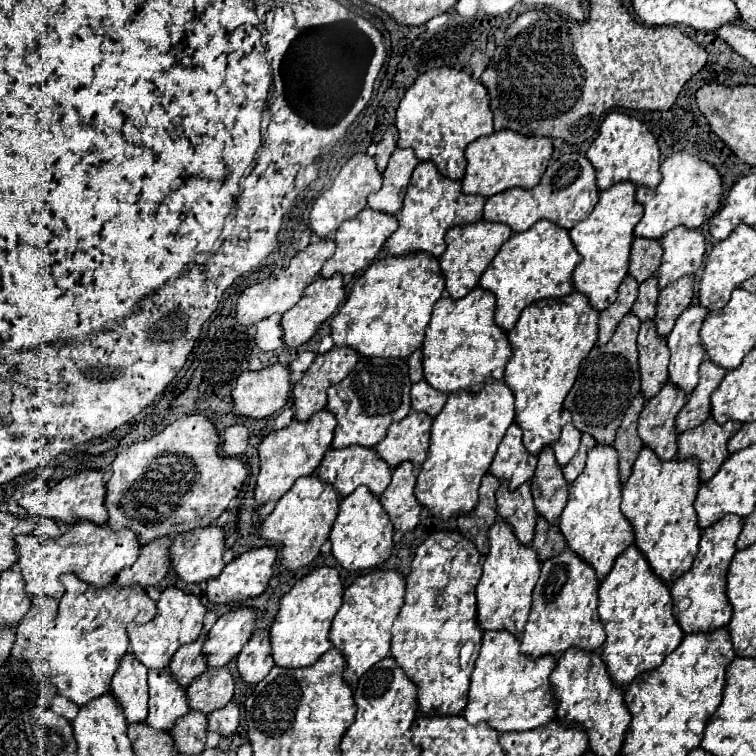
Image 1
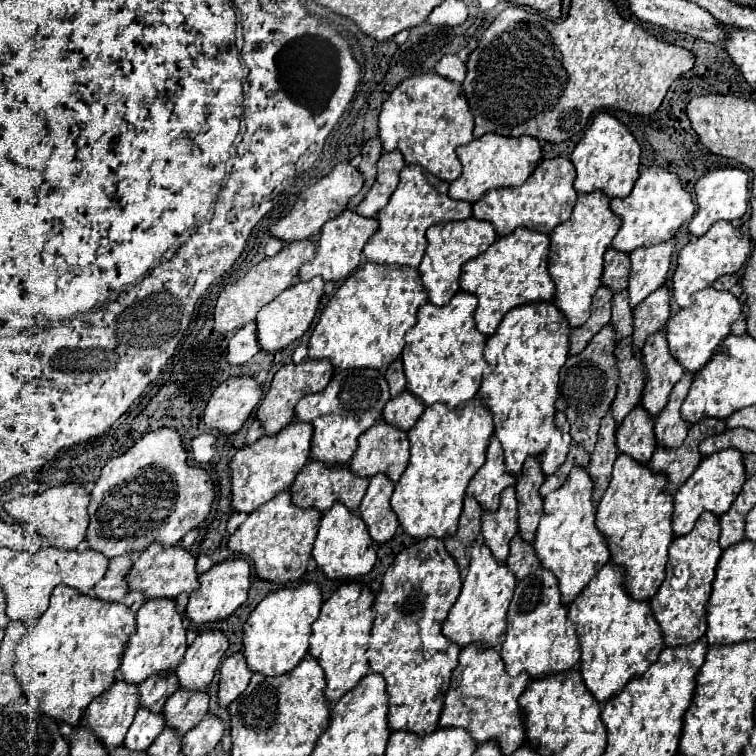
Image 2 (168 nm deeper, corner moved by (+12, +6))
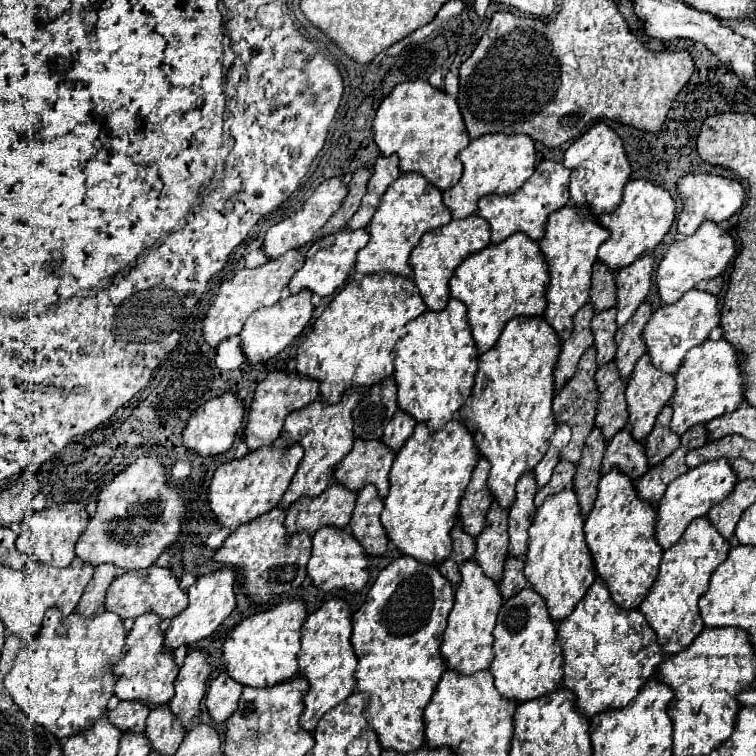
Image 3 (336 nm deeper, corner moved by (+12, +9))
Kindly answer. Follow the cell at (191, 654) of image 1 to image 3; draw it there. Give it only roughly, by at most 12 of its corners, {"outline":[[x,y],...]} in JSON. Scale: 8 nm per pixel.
{"outline":[[140,699],[120,701],[108,719],[120,731],[142,733],[150,707]]}

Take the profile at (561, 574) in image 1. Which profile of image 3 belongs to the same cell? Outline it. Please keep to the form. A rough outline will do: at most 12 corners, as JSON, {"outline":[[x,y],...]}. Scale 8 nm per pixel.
{"outline":[[526,587],[498,613],[490,673],[518,703],[562,683],[544,597]]}

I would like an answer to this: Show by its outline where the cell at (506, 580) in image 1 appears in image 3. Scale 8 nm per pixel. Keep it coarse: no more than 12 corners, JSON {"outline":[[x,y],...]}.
{"outline":[[468,559],[440,651],[464,675],[488,669],[500,587]]}

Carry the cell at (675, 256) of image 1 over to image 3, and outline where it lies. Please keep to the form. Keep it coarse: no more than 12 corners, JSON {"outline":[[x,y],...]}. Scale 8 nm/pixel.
{"outline":[[644,255],[614,273],[618,327],[650,293],[656,257]]}

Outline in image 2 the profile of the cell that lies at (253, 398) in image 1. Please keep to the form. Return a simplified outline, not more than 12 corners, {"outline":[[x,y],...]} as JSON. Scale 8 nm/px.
{"outline":[[228,378],[210,396],[202,420],[236,434],[262,388],[254,378]]}

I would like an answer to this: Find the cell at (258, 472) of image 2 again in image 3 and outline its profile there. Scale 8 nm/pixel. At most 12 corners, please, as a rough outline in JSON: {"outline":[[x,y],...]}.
{"outline":[[266,445],[220,465],[208,501],[236,529],[280,503],[304,447]]}

